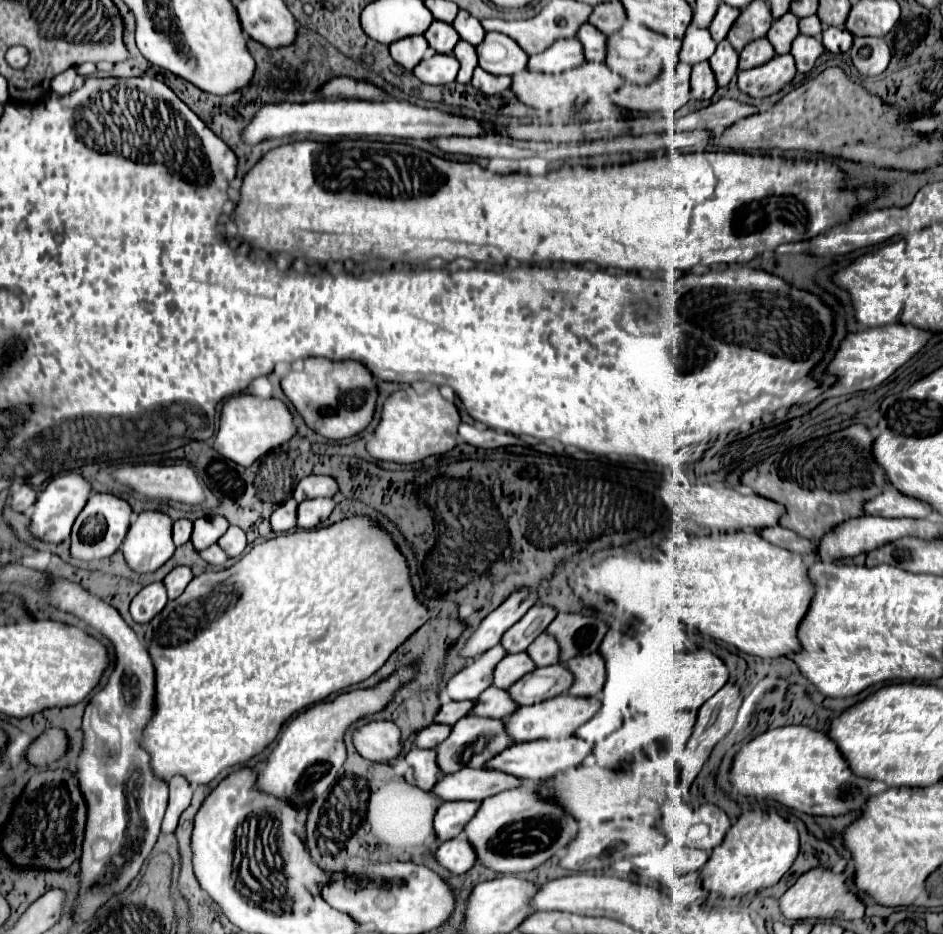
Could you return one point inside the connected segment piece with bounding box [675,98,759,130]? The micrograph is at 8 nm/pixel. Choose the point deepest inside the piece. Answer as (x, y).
(717, 116)

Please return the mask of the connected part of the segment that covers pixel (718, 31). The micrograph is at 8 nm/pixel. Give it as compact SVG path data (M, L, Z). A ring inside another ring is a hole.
M721 2L719 10L717 10L717 14L715 14L715 18L713 18L711 26L709 26L709 32L711 32L711 36L713 36L715 42L725 40L729 28L731 28L733 22L739 18L739 12L741 12L739 8L731 8L729 4L723 4L723 2Z

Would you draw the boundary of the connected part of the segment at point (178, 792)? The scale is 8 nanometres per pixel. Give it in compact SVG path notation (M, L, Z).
M173 776L169 780L169 806L163 818L163 826L161 826L163 832L175 832L179 816L191 804L191 796L193 796L193 786L187 784L183 776Z

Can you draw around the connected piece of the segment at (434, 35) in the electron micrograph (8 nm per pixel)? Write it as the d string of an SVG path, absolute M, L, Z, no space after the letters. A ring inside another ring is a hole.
M435 20L423 36L429 42L429 46L439 54L451 54L455 44L459 42L459 34L455 32L455 28L441 20Z

